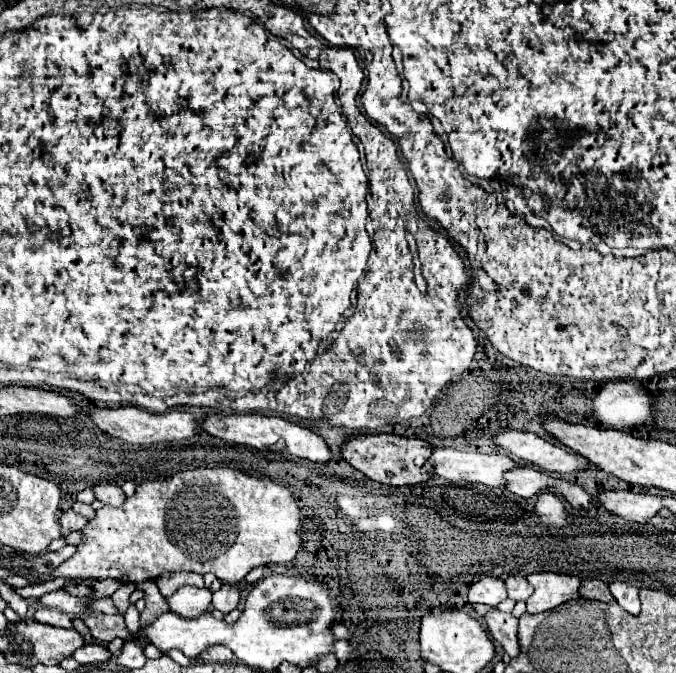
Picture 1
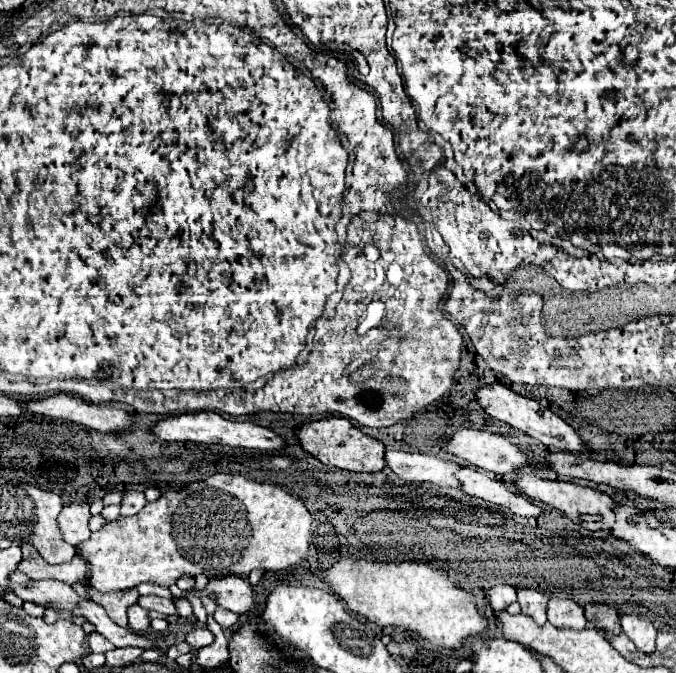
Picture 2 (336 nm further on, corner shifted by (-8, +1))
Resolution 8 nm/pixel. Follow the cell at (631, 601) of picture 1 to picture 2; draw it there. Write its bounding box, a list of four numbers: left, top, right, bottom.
[620,614,656,654]

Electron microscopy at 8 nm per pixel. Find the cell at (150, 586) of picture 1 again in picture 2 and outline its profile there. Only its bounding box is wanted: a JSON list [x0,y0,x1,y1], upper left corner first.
[88,632,114,652]

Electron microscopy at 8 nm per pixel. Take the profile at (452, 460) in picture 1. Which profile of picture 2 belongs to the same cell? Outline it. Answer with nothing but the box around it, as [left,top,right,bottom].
[386,450,460,488]

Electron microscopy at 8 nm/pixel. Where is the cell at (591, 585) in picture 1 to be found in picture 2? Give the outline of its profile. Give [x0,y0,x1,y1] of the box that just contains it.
[584,604,622,634]

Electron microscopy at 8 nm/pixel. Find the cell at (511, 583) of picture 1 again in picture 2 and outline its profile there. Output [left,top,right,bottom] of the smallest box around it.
[518,588,548,624]

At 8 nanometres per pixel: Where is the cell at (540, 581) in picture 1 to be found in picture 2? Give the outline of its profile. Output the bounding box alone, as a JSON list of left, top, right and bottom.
[548,598,588,628]

